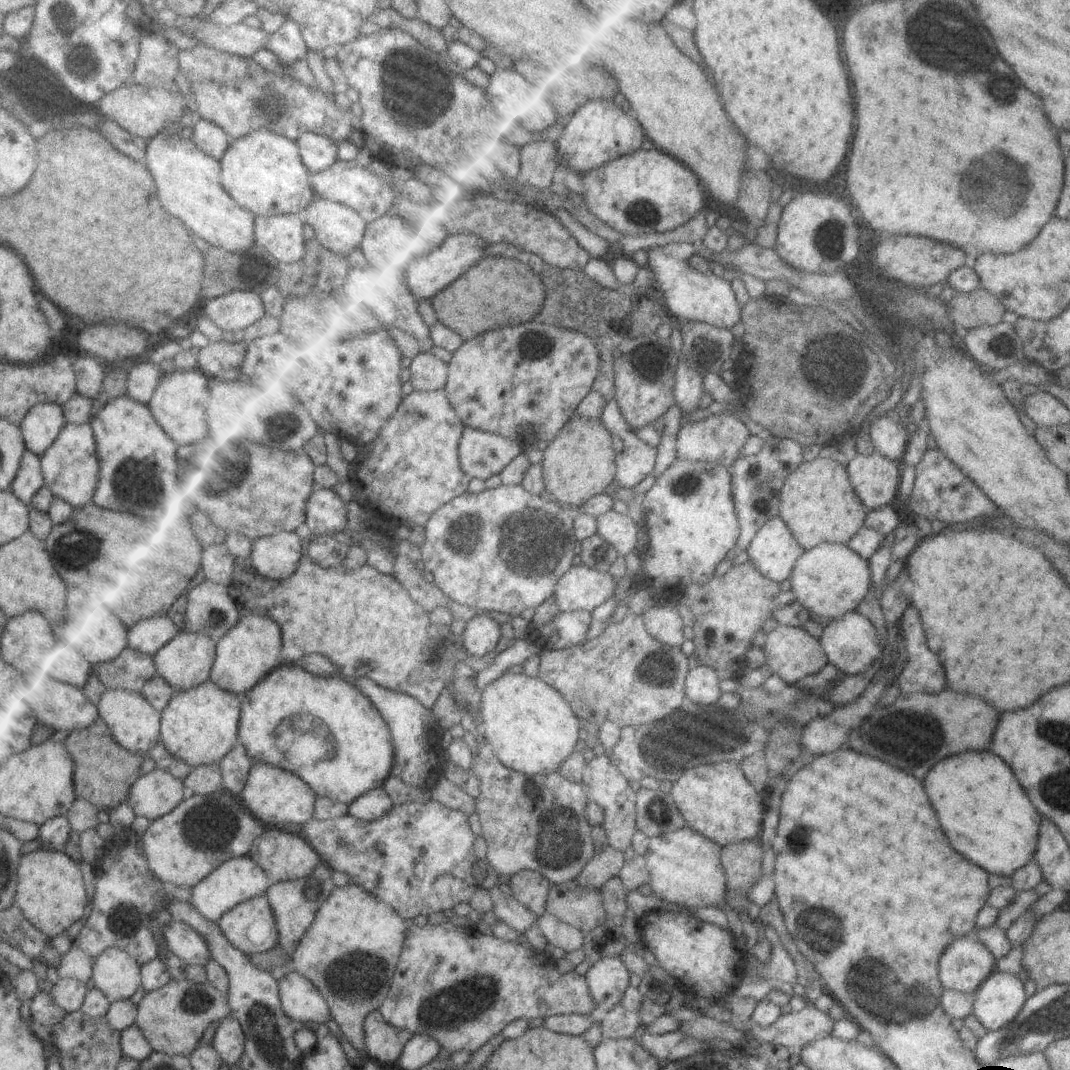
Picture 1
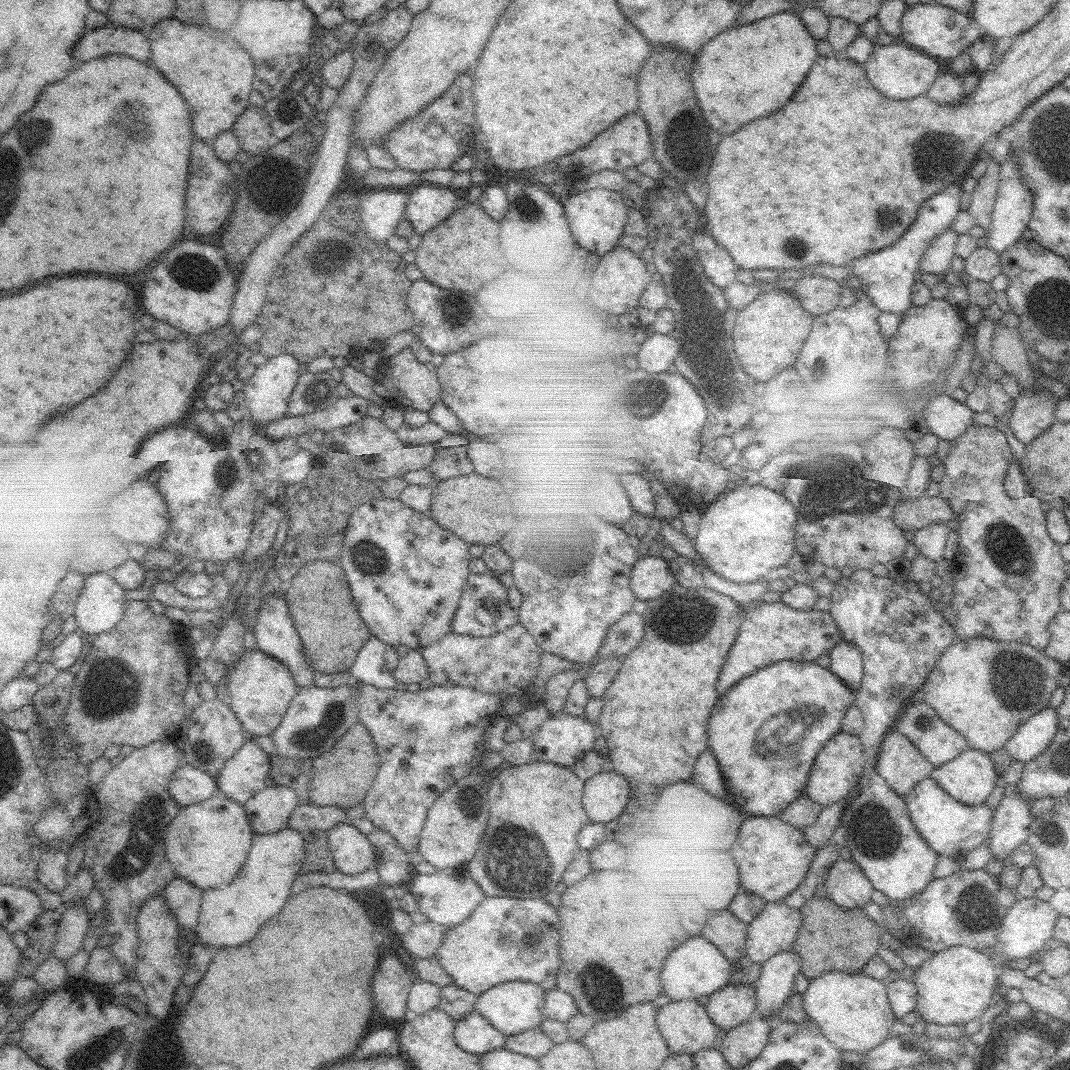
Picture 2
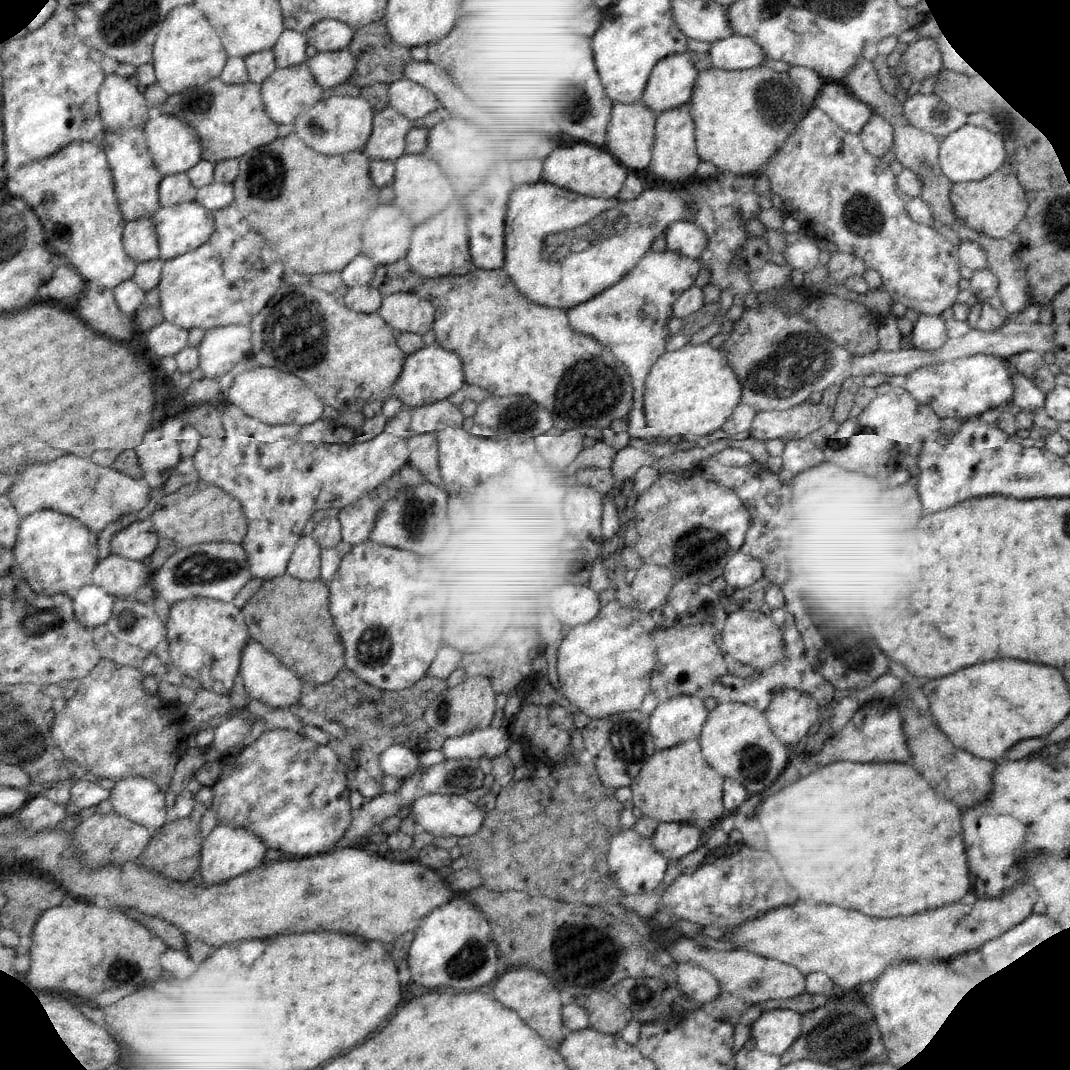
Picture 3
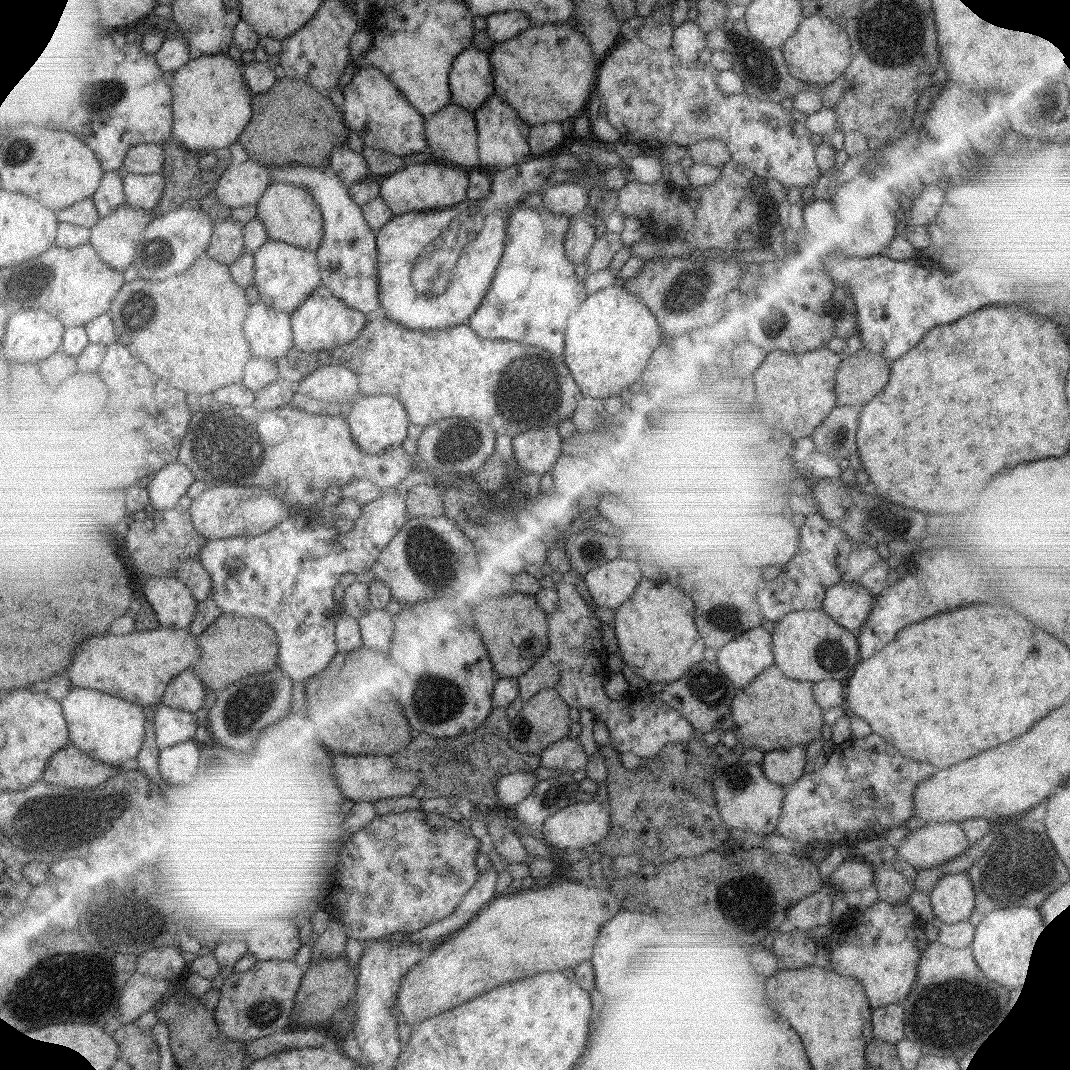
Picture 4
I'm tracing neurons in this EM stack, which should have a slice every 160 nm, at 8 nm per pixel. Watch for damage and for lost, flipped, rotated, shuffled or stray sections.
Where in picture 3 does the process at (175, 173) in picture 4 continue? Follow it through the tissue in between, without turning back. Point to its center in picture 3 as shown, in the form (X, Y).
(379, 58)

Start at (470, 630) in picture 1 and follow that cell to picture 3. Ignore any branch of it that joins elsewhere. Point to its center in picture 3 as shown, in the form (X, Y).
(557, 446)

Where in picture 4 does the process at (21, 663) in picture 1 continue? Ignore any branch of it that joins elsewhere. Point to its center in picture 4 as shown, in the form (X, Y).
(115, 237)

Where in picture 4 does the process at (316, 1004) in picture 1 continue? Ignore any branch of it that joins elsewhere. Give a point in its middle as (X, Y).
(505, 25)

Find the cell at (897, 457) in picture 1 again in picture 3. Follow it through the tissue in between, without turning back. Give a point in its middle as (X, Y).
(637, 866)

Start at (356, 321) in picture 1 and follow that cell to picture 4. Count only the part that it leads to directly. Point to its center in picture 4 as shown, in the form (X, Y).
(233, 646)

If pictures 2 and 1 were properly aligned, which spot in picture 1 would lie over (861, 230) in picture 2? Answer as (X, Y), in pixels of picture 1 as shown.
(808, 899)

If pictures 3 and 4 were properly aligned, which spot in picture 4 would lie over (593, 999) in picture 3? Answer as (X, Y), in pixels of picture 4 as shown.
(779, 936)

